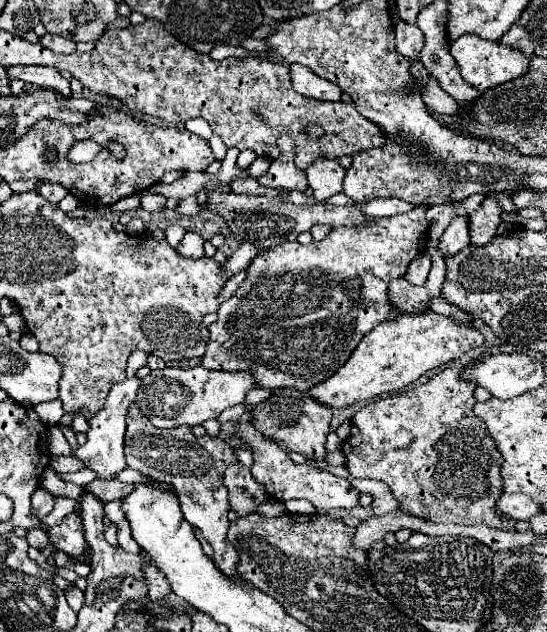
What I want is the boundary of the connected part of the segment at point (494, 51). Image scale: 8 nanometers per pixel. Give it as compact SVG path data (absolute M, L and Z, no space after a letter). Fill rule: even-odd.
M465 34L457 38L457 42L451 42L451 56L455 58L461 76L465 82L469 82L477 90L487 90L491 86L503 84L507 80L515 80L527 72L529 58L521 54L521 50L513 50L511 46L505 46L501 42L489 42L485 38L477 38L475 34Z

